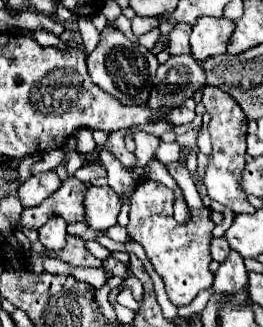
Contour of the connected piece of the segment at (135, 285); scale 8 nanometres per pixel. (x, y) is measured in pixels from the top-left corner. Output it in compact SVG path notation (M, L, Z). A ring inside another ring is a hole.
M131 276L125 281L124 284L131 289L134 299L139 305L141 305L144 293L141 281L137 277Z

